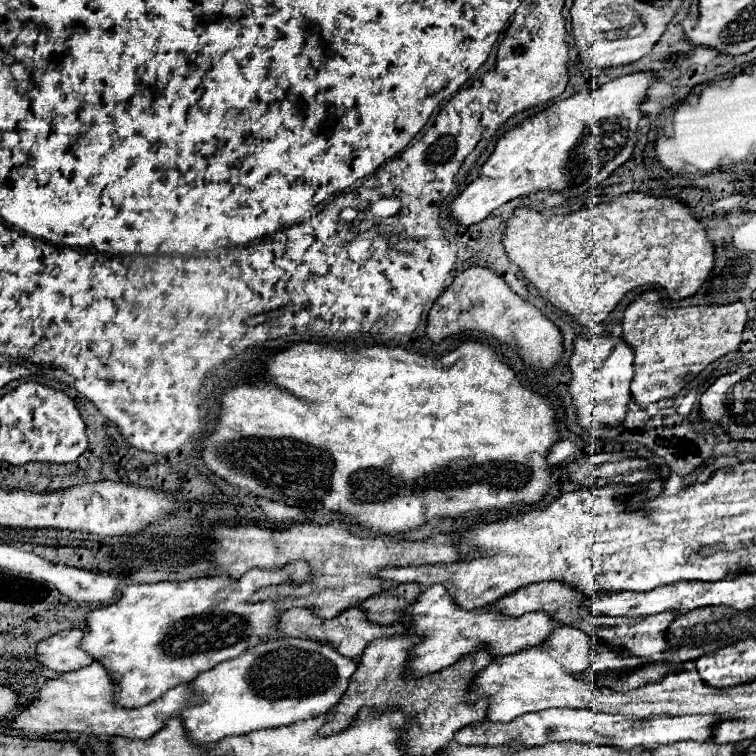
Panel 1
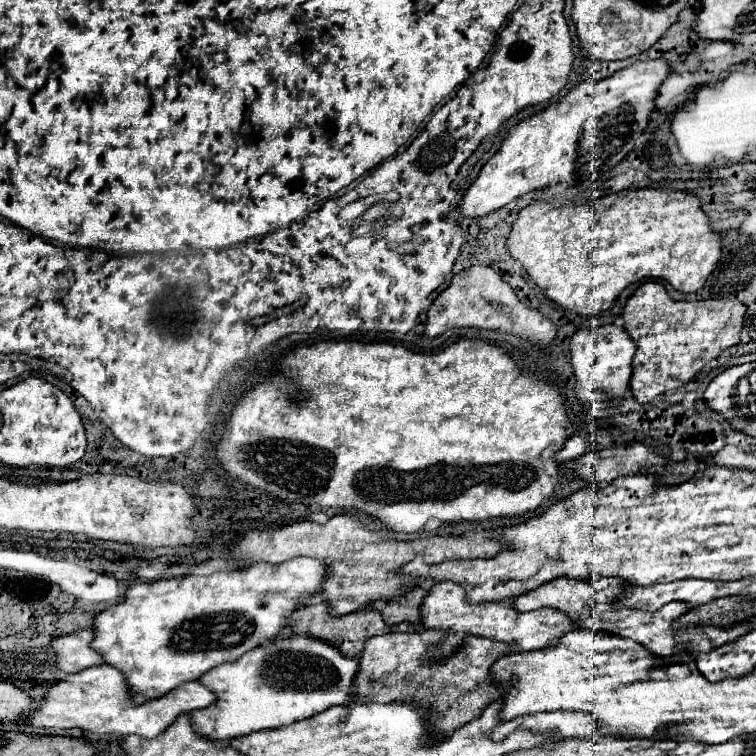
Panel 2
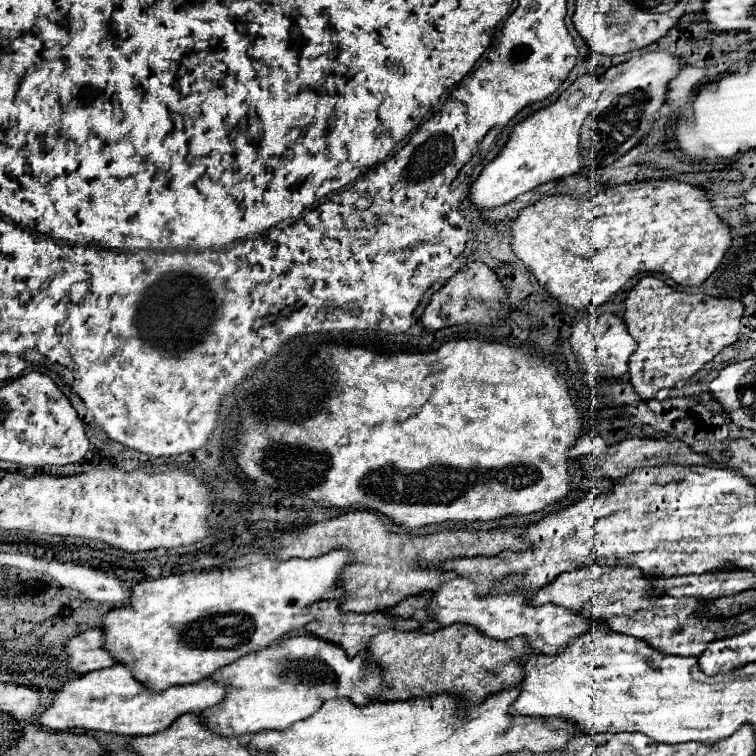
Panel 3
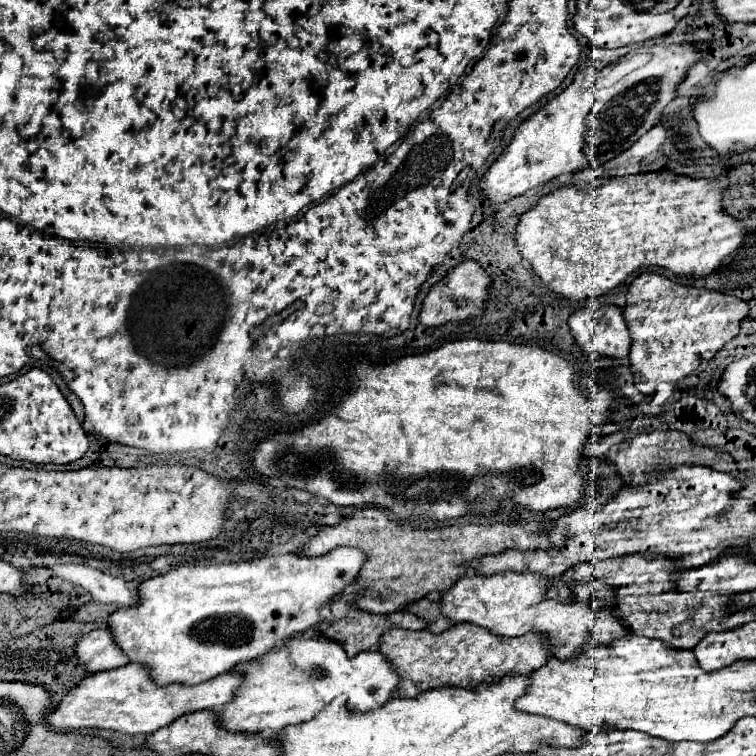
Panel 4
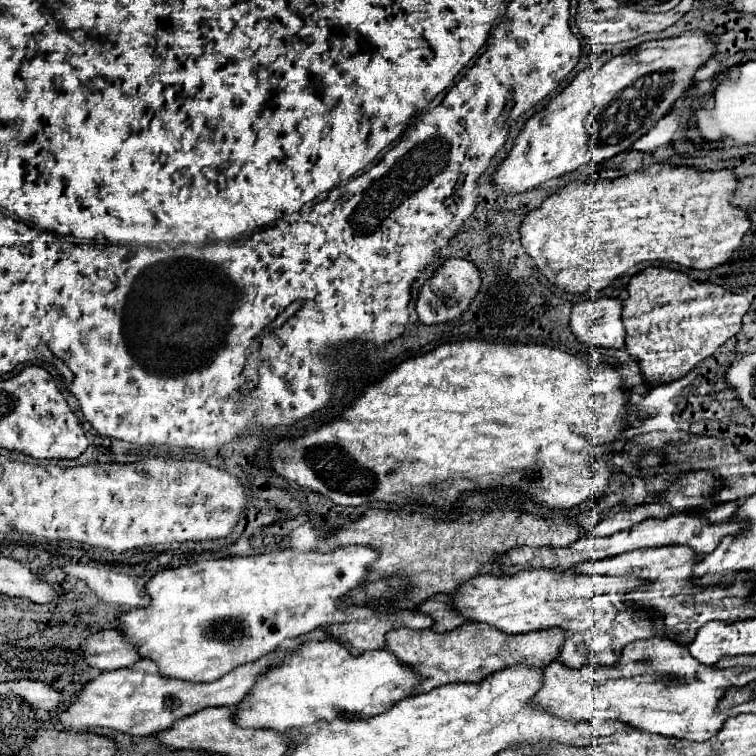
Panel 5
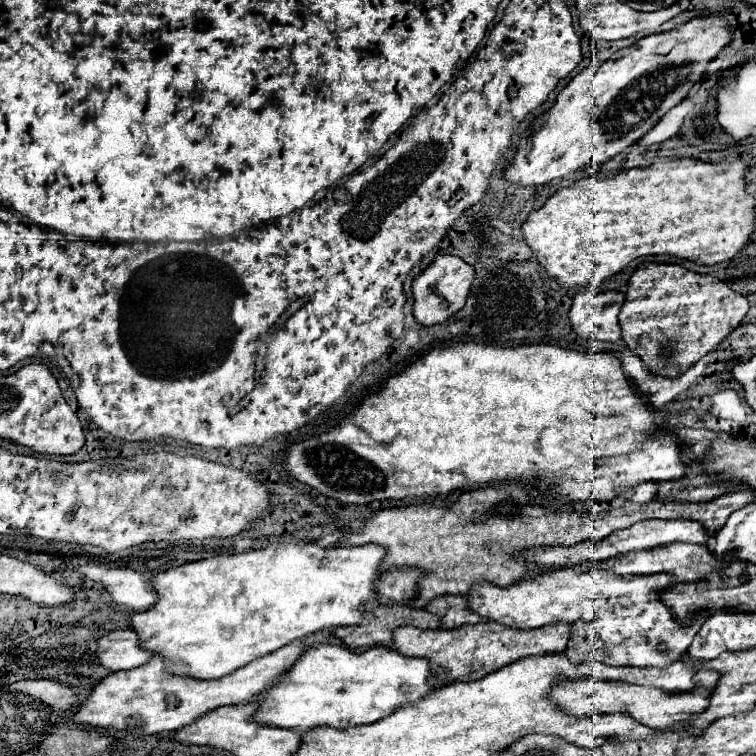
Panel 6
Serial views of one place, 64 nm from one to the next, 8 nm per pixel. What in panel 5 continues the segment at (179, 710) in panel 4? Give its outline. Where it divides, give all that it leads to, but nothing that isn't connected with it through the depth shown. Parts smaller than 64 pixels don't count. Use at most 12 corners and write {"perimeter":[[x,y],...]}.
{"perimeter":[[286,652],[220,680],[168,680],[152,660],[102,672],[60,712],[68,730],[158,734],[236,706]]}

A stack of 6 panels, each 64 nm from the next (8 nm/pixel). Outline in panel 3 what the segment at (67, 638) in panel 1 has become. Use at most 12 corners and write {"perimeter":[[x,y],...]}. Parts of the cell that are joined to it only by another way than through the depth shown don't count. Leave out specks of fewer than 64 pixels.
{"perimeter":[[102,630],[64,644],[68,668],[84,674],[116,662],[102,648]]}

